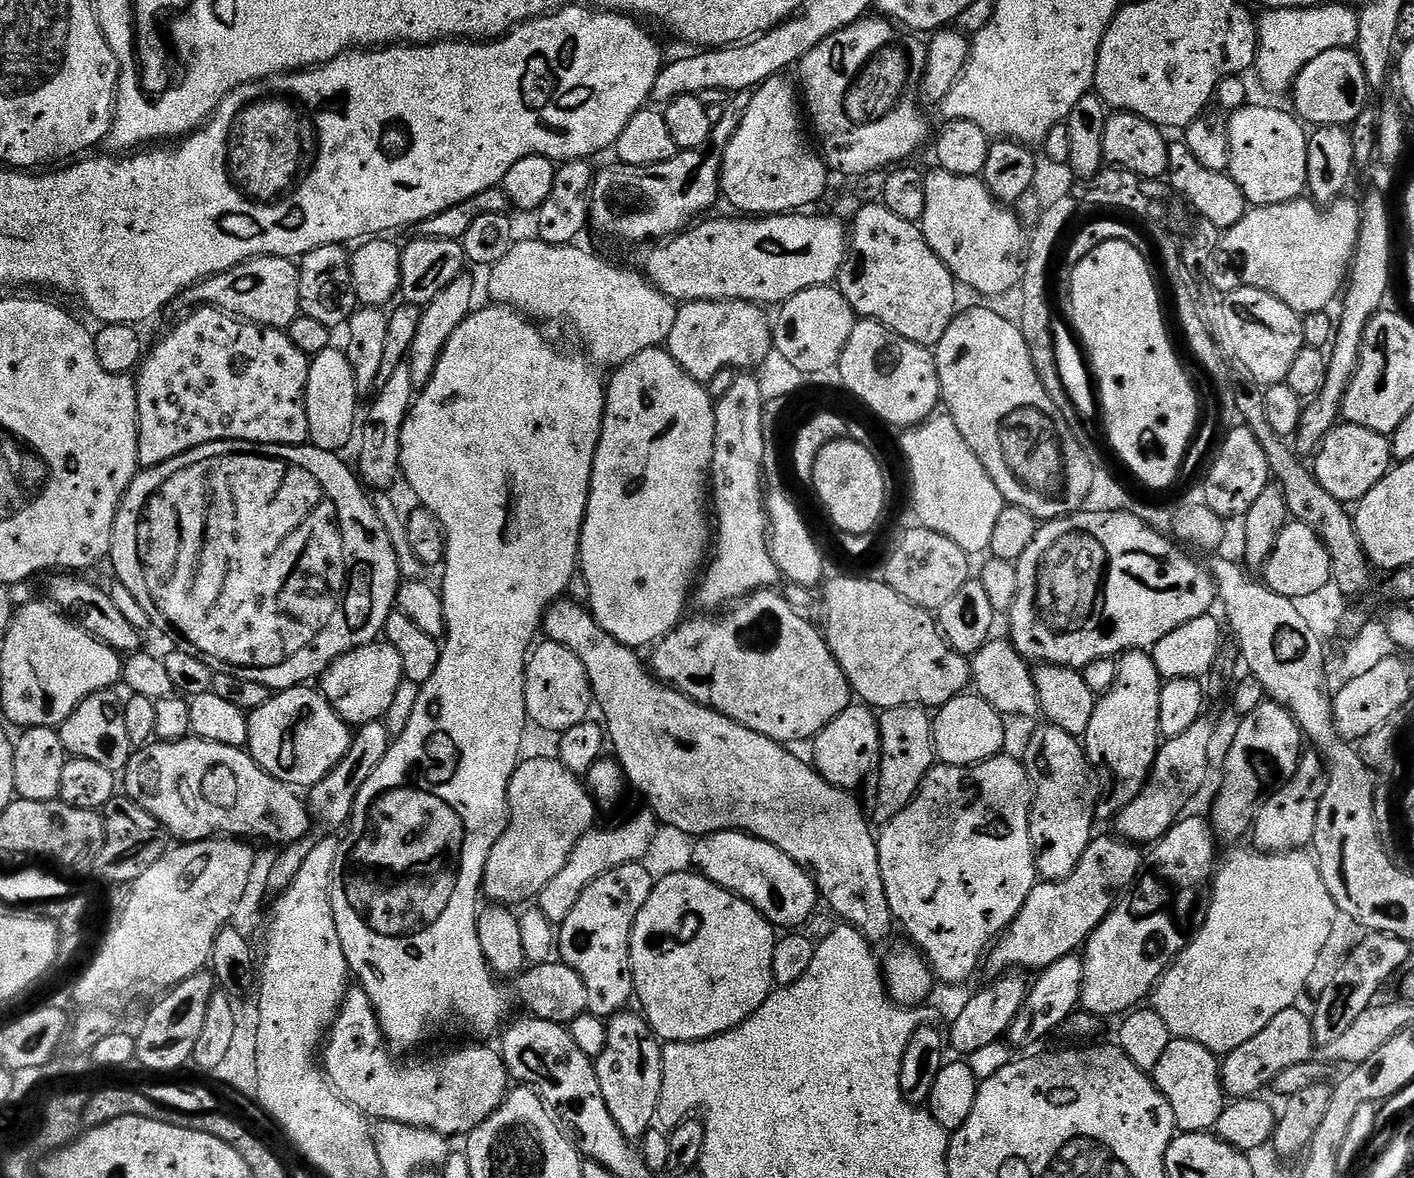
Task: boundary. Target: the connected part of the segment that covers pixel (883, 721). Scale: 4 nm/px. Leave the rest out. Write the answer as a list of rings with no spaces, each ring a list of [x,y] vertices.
[[[898,706],[897,708],[885,708],[879,713],[878,716],[880,722],[880,766],[878,769],[878,781],[880,785],[876,788],[876,816],[880,819],[880,822],[887,822],[892,819],[893,816],[898,815],[902,809],[910,803],[916,796],[917,790],[920,789],[921,782],[926,778],[928,771],[937,763],[938,757],[935,748],[932,746],[932,722],[933,717],[929,715],[925,709],[919,706]]]

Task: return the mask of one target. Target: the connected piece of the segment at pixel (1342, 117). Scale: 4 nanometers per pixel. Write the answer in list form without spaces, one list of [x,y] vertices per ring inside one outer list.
[[[1352,48],[1326,50],[1318,54],[1314,62],[1306,62],[1306,66],[1300,71],[1295,84],[1290,89],[1291,96],[1293,104],[1291,107],[1295,115],[1305,125],[1321,128],[1352,126],[1370,104],[1366,70],[1363,69],[1360,57]]]

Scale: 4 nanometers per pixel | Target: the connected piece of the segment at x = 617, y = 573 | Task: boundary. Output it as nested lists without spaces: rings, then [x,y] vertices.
[[[664,346],[642,350],[613,372],[616,373],[613,374],[612,381],[609,379],[606,384],[604,421],[598,450],[594,454],[594,470],[590,478],[586,518],[580,531],[578,568],[582,573],[582,580],[584,576],[585,582],[588,583],[587,603],[590,605],[590,611],[602,626],[602,630],[606,630],[606,634],[610,634],[627,648],[643,650],[644,647],[647,649],[663,640],[685,619],[684,607],[687,606],[688,600],[690,604],[690,593],[705,567],[706,557],[710,552],[710,473],[716,437],[716,406],[712,397],[708,395],[707,387],[690,374],[686,374],[686,370],[682,370],[682,366]]]

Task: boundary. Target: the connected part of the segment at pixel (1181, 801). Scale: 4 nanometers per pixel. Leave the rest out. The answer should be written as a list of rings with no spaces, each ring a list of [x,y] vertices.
[[[1202,718],[1186,730],[1186,734],[1178,734],[1178,738],[1170,738],[1161,743],[1156,752],[1156,764],[1143,788],[1116,813],[1114,817],[1115,831],[1123,839],[1137,845],[1151,845],[1158,842],[1172,828],[1177,820],[1185,815],[1184,807],[1191,796],[1200,792],[1200,787],[1208,780],[1208,767],[1212,760],[1208,757],[1208,747],[1216,736],[1216,728]]]

